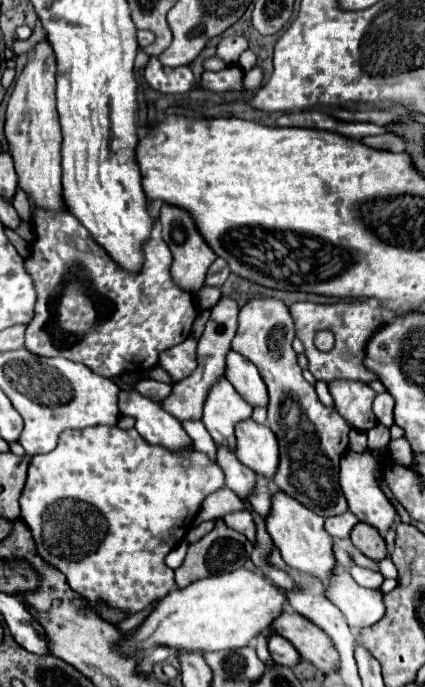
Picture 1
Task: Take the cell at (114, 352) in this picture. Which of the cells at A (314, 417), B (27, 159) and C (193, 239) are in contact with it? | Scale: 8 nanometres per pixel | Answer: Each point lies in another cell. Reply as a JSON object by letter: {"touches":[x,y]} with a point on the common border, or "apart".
{"A":"apart","B":{"touches":[47,208]},"C":{"touches":[171,266]}}

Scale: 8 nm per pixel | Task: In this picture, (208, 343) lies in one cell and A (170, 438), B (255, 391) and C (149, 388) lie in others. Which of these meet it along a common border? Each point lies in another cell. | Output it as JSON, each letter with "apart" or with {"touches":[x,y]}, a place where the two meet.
{"A":{"touches":[169,412]},"B":{"touches":[224,362]},"C":{"touches":[168,395]}}

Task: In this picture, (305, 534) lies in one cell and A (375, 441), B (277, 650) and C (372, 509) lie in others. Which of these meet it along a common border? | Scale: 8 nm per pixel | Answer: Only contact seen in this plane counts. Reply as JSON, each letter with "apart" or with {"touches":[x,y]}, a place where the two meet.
{"A":"apart","B":"apart","C":"apart"}

